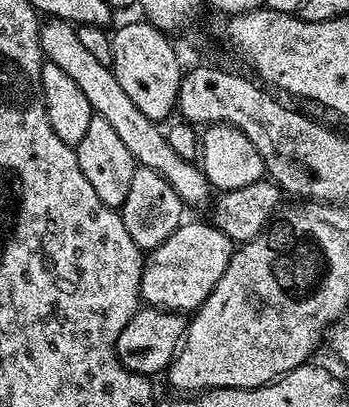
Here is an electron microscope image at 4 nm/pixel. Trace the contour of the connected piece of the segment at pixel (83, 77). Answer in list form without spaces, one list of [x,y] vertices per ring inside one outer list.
[[[56,18],[45,23],[39,28],[42,57],[48,63],[59,66],[59,70],[63,70],[63,74],[67,74],[67,78],[71,78],[71,82],[75,82],[79,90],[83,90],[83,98],[87,98],[94,113],[102,116],[114,128],[115,134],[119,134],[140,167],[150,168],[155,174],[162,176],[173,187],[182,205],[203,203],[209,192],[211,193],[211,185],[200,167],[194,161],[179,158],[179,154],[171,150],[168,135],[162,129],[161,132],[157,129],[160,128],[158,121],[147,118],[147,114],[143,114],[143,110],[139,110],[139,106],[135,106],[135,102],[127,98],[127,93],[123,91],[123,86],[119,86],[112,67],[97,61],[88,50],[83,50],[83,42],[79,42],[79,34],[74,25]]]

